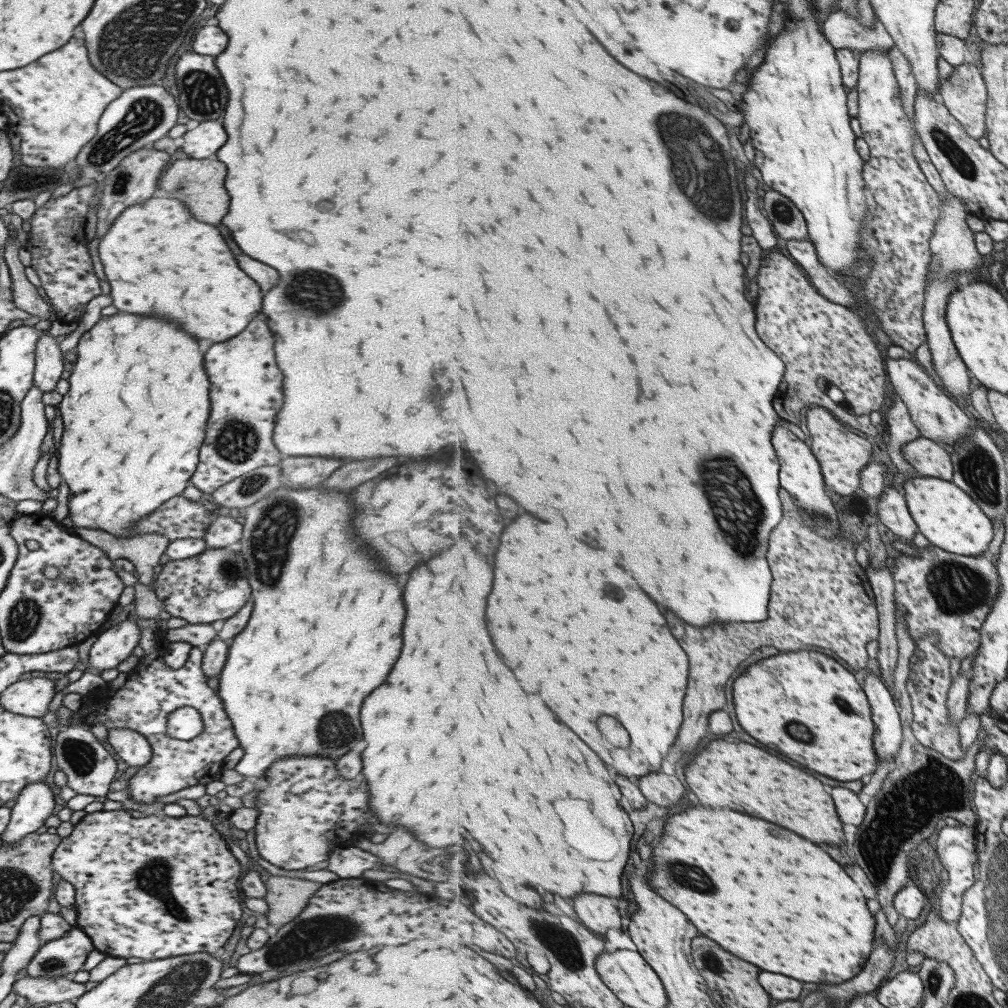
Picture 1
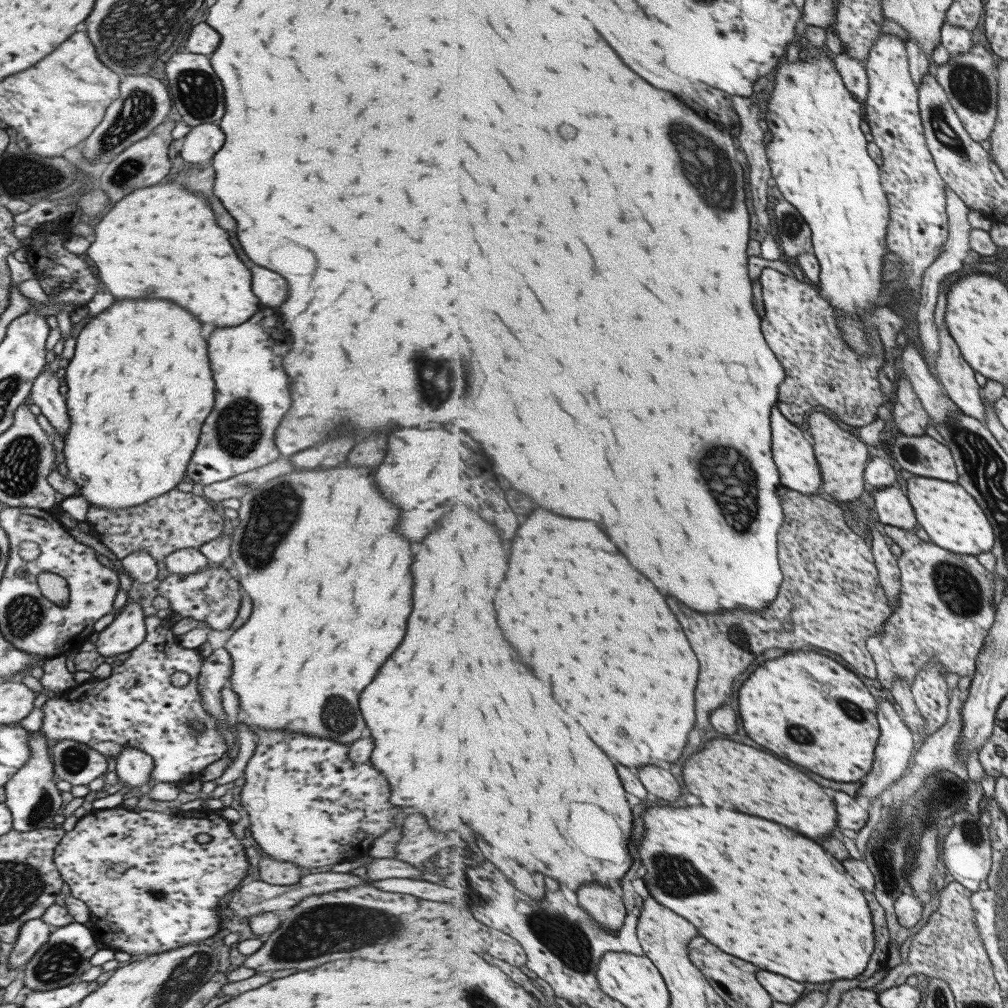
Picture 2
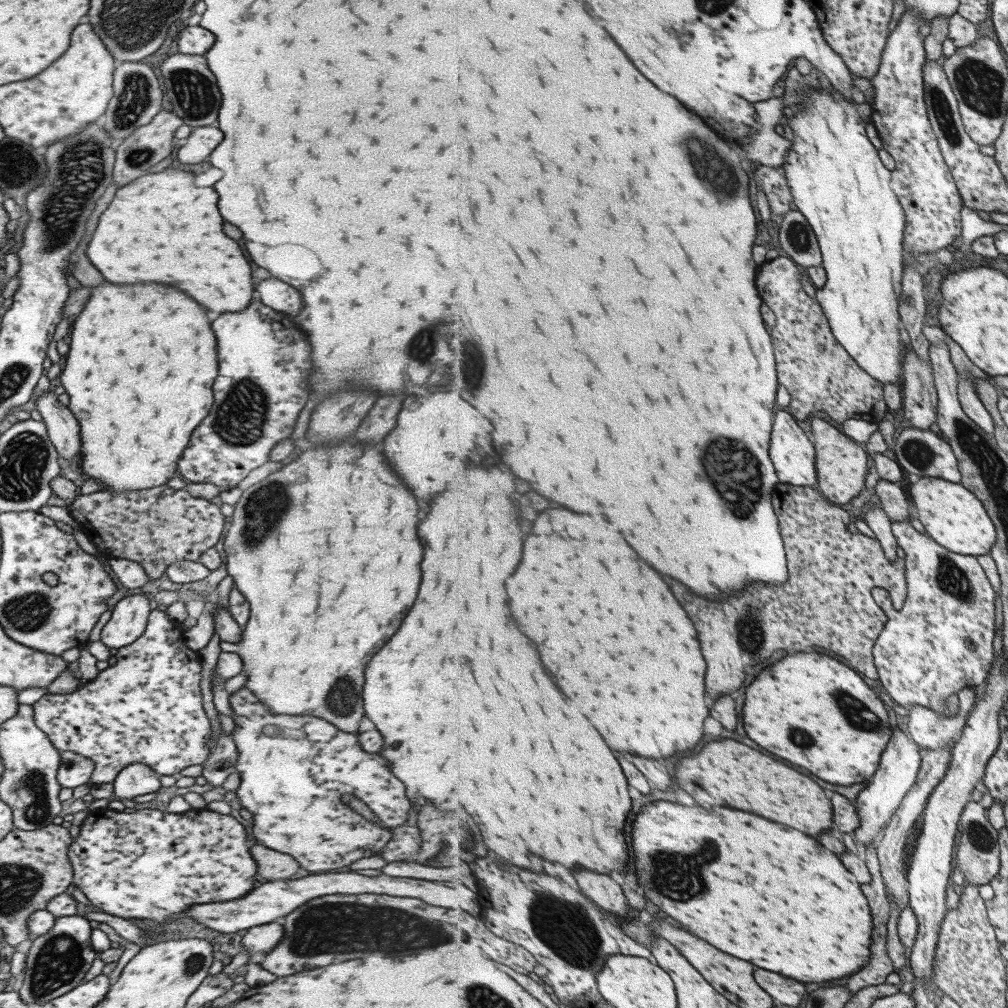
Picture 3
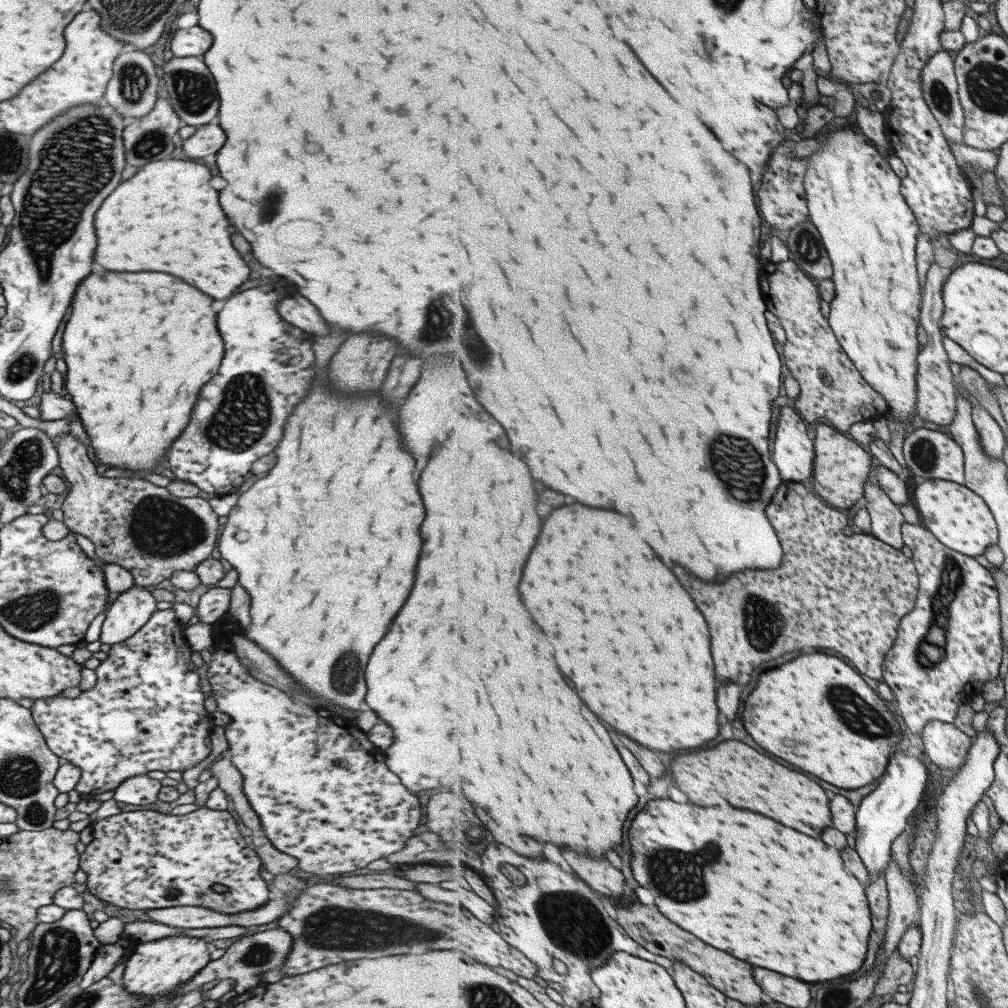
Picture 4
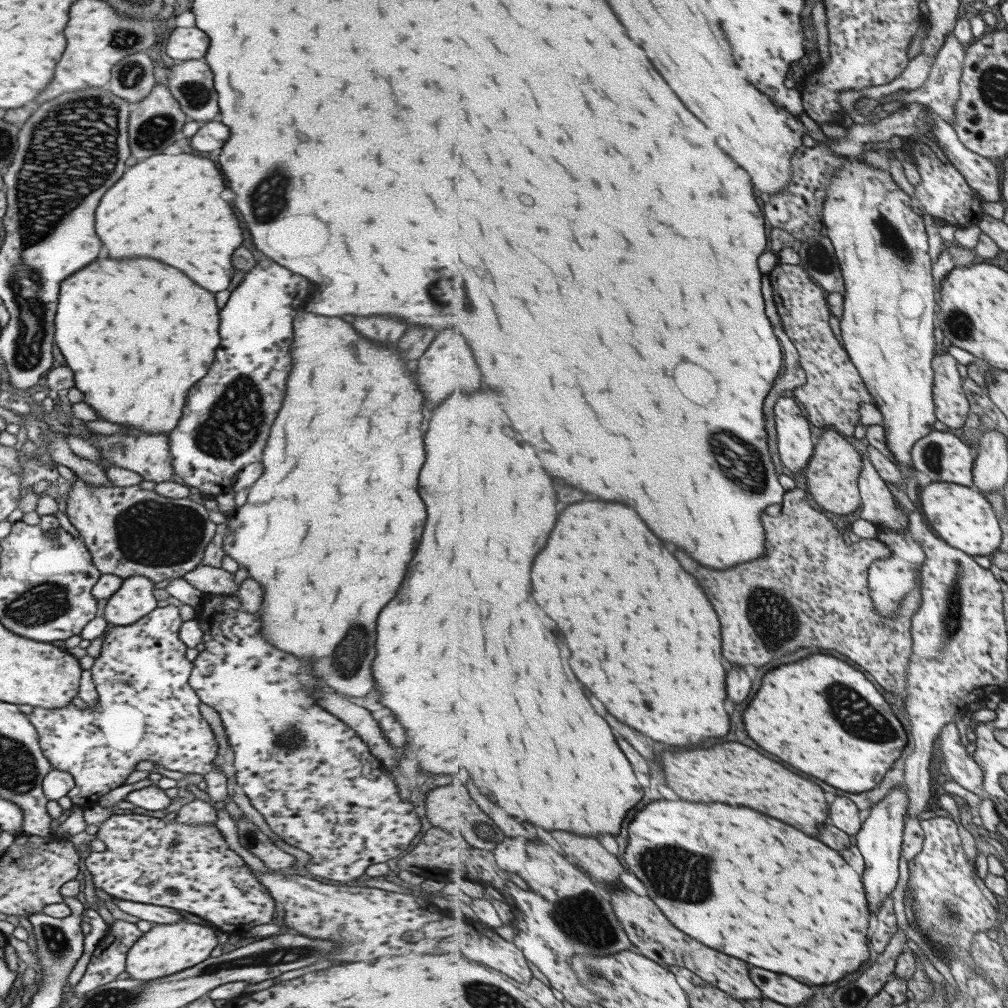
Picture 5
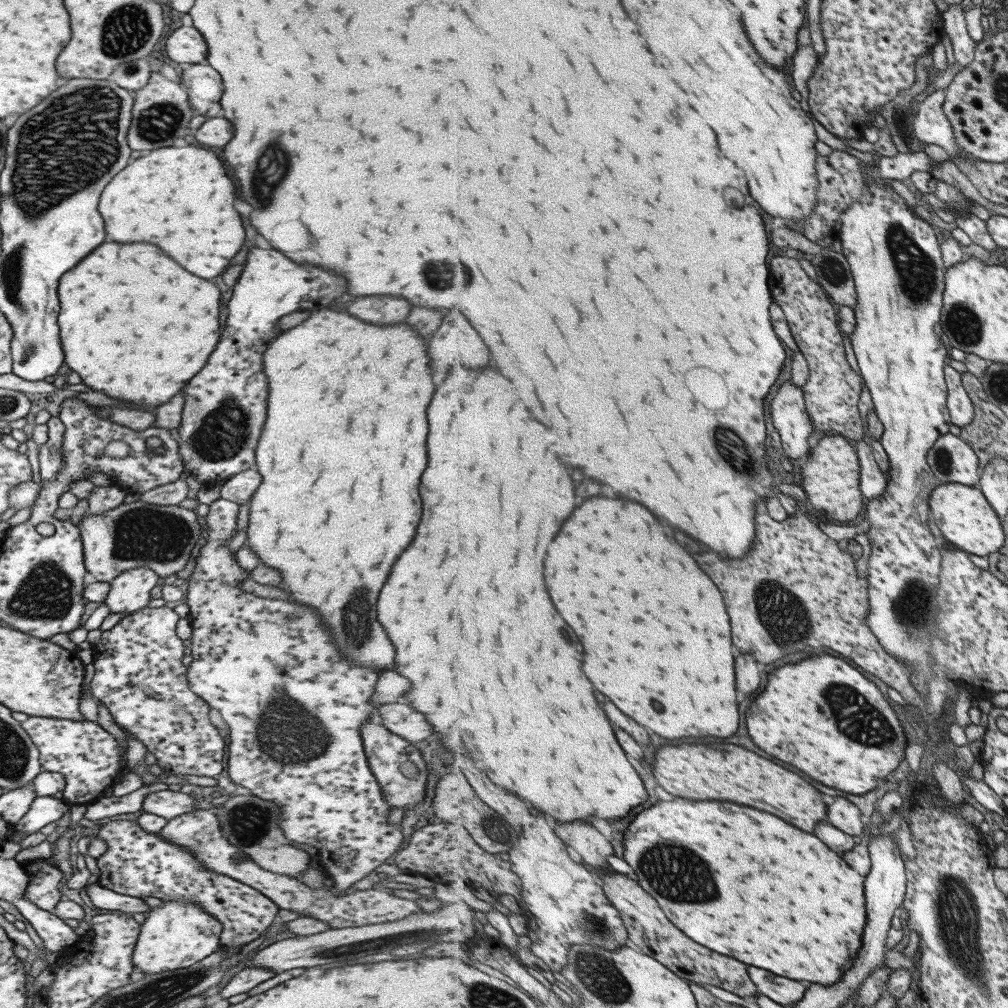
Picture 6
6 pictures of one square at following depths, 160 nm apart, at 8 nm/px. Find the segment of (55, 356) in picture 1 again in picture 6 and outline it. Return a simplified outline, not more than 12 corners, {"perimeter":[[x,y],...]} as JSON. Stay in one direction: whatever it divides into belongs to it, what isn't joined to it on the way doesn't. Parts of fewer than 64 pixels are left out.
{"perimeter":[[142,500],[83,517],[97,582],[169,581],[201,538],[194,510]]}

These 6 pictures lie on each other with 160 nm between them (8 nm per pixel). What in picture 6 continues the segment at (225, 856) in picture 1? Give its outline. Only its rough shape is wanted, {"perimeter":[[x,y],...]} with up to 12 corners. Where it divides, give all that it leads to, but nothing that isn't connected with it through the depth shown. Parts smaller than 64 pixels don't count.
{"perimeter":[[137,822],[96,837],[98,886],[191,901],[223,959],[277,920],[273,901]]}

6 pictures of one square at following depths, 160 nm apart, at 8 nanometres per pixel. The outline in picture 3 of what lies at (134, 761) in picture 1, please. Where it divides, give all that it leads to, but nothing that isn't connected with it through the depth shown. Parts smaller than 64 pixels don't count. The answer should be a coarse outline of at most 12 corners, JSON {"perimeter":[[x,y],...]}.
{"perimeter":[[145,764],[124,766],[112,782],[115,798],[155,792],[159,775]]}

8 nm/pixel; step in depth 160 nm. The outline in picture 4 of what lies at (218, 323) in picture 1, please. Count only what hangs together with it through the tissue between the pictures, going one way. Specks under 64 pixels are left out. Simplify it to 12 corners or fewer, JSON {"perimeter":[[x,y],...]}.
{"perimeter":[[155,160],[97,208],[93,260],[229,298],[249,268],[211,172]]}

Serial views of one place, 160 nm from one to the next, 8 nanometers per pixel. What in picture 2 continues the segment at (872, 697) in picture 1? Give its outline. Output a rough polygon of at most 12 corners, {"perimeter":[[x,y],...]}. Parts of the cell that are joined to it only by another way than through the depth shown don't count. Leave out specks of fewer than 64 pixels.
{"perimeter":[[881,701],[881,748],[859,796],[873,800],[911,769],[917,739]]}

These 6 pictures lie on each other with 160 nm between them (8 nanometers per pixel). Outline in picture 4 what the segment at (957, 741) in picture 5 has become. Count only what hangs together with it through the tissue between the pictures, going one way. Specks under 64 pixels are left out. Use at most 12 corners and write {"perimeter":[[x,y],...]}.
{"perimeter":[[932,720],[918,742],[951,775],[973,739],[953,723]]}

